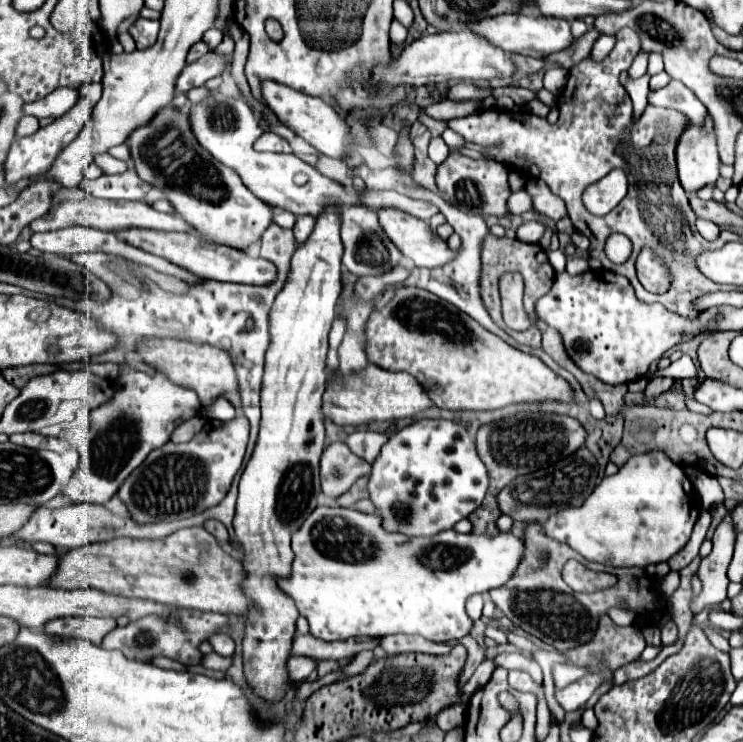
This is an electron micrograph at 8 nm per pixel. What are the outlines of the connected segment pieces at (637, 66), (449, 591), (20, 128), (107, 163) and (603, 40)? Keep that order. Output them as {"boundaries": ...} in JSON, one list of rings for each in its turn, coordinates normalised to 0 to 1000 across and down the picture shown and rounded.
{"boundaries":[[[[859,74],[851,85],[851,90],[845,93],[848,106],[861,106],[869,98],[869,88],[872,88],[872,74]]],[[[425,683],[393,721],[393,743],[393,772],[374,780],[374,791],[396,807],[404,829],[415,834],[423,858],[455,864],[468,858],[511,861],[530,853],[552,853],[600,867],[633,856],[635,834],[627,826],[627,810],[641,799],[654,799],[678,788],[689,778],[689,770],[694,770],[694,761],[700,761],[708,732],[705,724],[692,718],[646,724],[641,718],[614,718],[611,713],[595,716],[581,726],[549,726],[517,716],[509,694],[493,694],[463,683]]],[[[30,158],[22,168],[22,185],[35,185],[51,177],[51,160],[48,158]]],[[[145,206],[129,209],[129,212],[127,212],[127,217],[129,217],[129,222],[132,222],[132,225],[135,225],[140,233],[167,233],[167,230],[172,228],[167,217],[153,214],[153,212],[148,212]]],[[[808,47],[797,63],[797,71],[794,71],[794,80],[797,82],[813,82],[813,77],[821,71],[821,66],[826,63],[829,53],[821,50],[821,47]]]]}

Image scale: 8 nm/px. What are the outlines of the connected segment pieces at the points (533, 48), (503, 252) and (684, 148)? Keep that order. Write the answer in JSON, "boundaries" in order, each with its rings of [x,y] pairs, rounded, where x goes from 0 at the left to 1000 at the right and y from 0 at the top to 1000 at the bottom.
{"boundaries":[[[[716,18],[668,20],[668,23],[657,23],[651,28],[643,28],[643,31],[633,31],[630,36],[638,39],[641,44],[651,47],[657,55],[670,61],[681,71],[697,71],[697,74],[708,74],[708,77],[719,77],[719,80],[732,80],[735,74],[759,69],[759,66],[770,63],[770,58],[775,55],[775,50],[767,42],[764,26],[724,23]]],[[[657,317],[654,325],[651,325],[651,336],[649,336],[649,403],[651,403],[651,411],[657,416],[657,422],[662,425],[662,430],[676,441],[678,441],[678,433],[676,433],[676,422],[673,422],[673,398],[670,398],[670,373],[681,365],[697,365],[703,368],[705,373],[705,398],[708,398],[708,422],[721,427],[719,422],[719,414],[721,414],[721,406],[735,398],[746,381],[746,363],[732,341],[732,336],[727,330],[713,330],[713,327],[703,327],[697,322],[684,322],[684,319],[665,319],[665,317]]],[[[950,155],[945,168],[926,163],[926,168],[910,195],[910,225],[913,225],[913,239],[915,239],[921,257],[934,260],[934,257],[945,255],[948,249],[964,247],[964,241],[969,239],[969,222],[972,222],[972,217],[969,217],[966,201],[964,201],[964,179],[958,177],[958,160]]]]}

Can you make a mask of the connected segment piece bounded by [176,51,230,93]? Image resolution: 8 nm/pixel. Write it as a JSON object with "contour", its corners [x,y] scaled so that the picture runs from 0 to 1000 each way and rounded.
{"contour":[[[283,69],[275,77],[269,77],[269,82],[250,88],[250,93],[237,106],[237,125],[253,125],[256,120],[275,115],[280,106],[299,101],[307,90],[310,90],[307,77]]]}

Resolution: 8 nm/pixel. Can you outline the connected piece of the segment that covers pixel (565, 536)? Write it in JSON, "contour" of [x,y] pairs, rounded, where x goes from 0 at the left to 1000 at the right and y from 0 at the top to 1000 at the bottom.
{"contour":[[[878,608],[851,616],[824,643],[810,651],[781,683],[754,686],[727,705],[729,716],[778,743],[794,759],[821,764],[872,764],[899,756],[915,743],[931,718],[931,699],[939,702],[942,670],[926,648],[915,627],[904,624],[894,611]]]}

